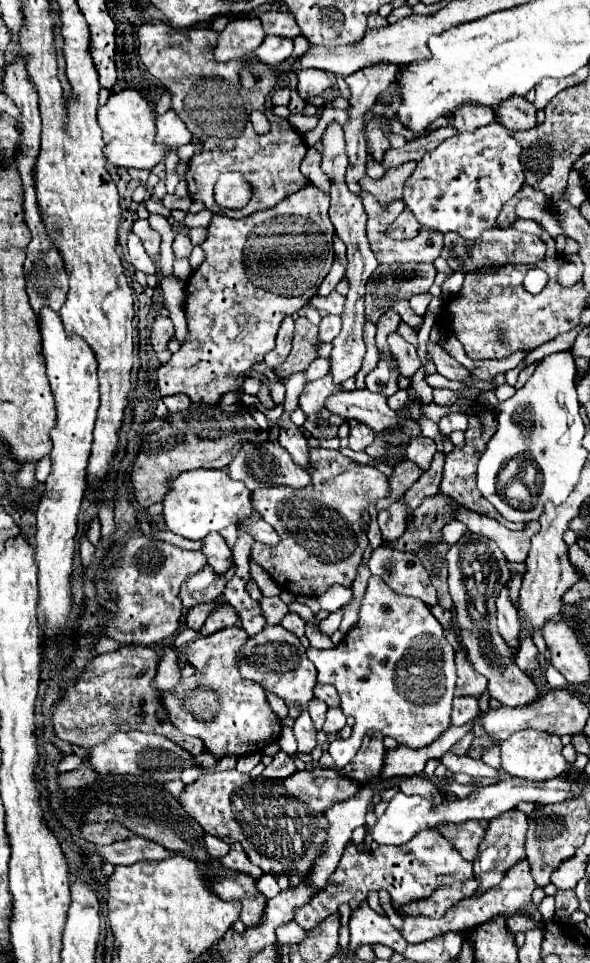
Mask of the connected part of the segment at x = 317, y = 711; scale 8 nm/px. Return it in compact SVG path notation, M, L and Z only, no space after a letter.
M313 698L313 700L309 702L309 714L311 714L317 730L321 730L323 722L325 722L325 712L327 712L327 704L325 704L325 702L321 702L321 700L317 700L317 698Z

